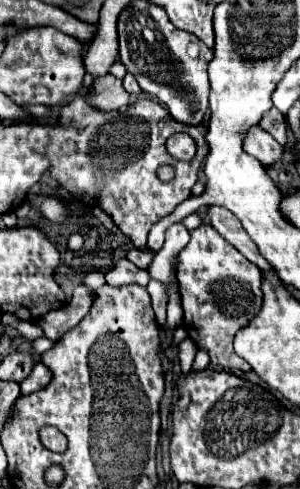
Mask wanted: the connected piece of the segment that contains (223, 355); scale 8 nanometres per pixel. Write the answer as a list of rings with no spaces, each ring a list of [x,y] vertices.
[[[211,224],[191,230],[189,244],[179,252],[177,282],[183,304],[183,326],[191,340],[209,352],[211,364],[225,370],[247,372],[251,366],[233,352],[233,336],[261,308],[261,272],[233,244],[229,244]]]

